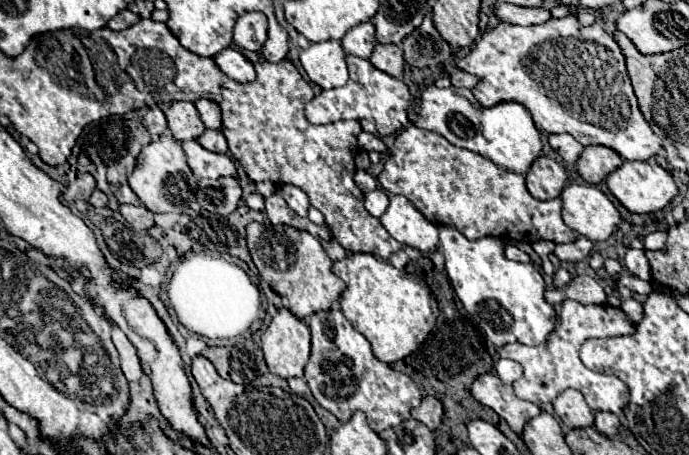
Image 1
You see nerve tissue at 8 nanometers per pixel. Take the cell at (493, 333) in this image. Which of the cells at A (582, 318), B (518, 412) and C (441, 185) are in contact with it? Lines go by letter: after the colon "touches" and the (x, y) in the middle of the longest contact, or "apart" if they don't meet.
A: touches (532, 344)
B: apart
C: touches (473, 239)

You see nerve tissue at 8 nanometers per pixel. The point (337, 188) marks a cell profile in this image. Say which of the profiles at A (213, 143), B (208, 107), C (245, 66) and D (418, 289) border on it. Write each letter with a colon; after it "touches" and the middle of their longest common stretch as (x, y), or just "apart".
A: touches (226, 140)
B: touches (216, 103)
C: touches (231, 77)
D: touches (369, 253)

